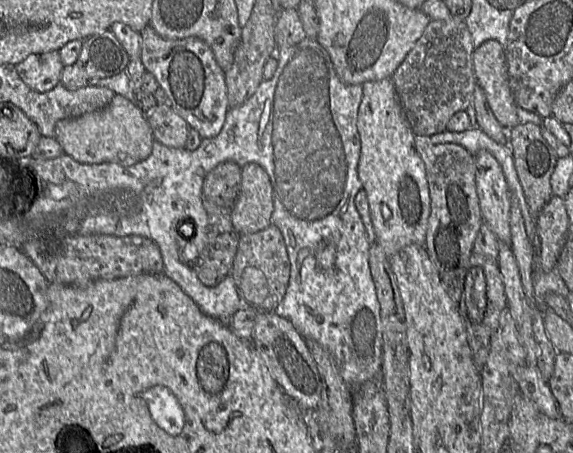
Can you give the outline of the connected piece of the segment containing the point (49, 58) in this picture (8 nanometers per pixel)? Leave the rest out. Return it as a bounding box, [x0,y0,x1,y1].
[16,51,63,93]

